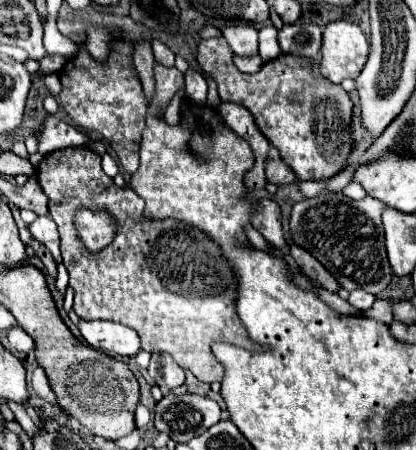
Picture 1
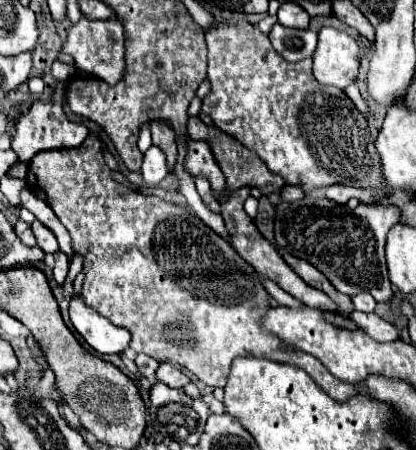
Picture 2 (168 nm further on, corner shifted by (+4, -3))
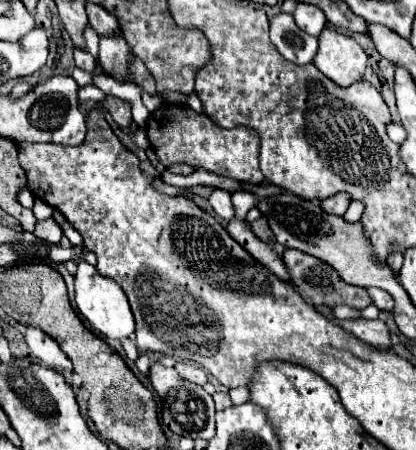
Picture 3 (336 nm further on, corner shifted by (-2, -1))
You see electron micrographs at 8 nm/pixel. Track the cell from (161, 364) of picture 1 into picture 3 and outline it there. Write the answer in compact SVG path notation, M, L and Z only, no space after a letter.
M188 361L178 363L178 365L176 365L176 371L180 373L180 377L184 377L184 379L188 379L188 381L196 383L196 385L204 385L204 383L208 381L206 371L204 371L204 369L200 369L200 367L198 367L198 365L194 365L194 363L188 363Z

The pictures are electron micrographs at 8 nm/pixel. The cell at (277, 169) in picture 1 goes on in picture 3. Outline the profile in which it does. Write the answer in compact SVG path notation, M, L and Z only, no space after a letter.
M162 105L152 111L146 119L146 135L150 147L154 149L158 161L164 167L178 163L188 163L194 169L206 169L216 175L224 175L236 181L248 183L262 183L264 175L258 167L258 153L260 153L260 135L252 127L234 127L222 129L212 119L202 113L196 113L188 105Z

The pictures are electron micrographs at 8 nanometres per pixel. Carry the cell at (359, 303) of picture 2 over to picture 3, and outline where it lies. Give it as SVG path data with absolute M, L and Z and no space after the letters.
M370 287L370 289L368 289L368 293L370 293L370 297L374 299L374 305L376 305L378 309L392 311L392 307L394 307L394 299L392 299L392 295L390 295L388 291L378 289L378 287Z

